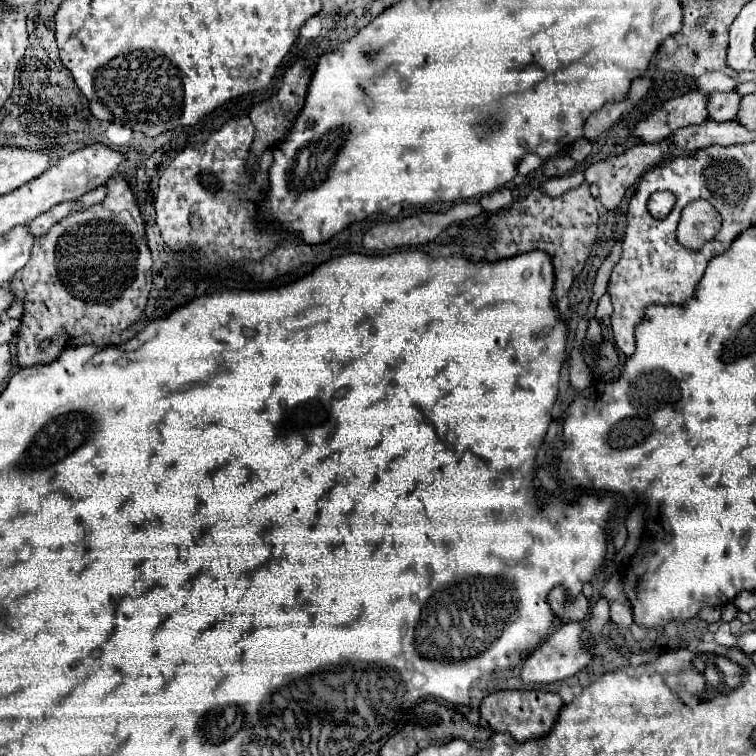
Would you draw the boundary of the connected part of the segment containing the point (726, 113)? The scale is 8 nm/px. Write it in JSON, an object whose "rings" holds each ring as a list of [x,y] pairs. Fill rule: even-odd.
{"rings":[[[737,90],[731,92],[713,92],[709,96],[709,118],[725,122],[737,116],[737,108],[741,102],[741,94]]]}

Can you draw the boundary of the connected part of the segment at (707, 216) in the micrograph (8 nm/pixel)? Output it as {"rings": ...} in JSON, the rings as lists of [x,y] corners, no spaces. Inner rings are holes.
{"rings":[[[695,200],[683,210],[677,226],[677,242],[689,250],[701,250],[721,228],[719,212],[707,200]]]}

